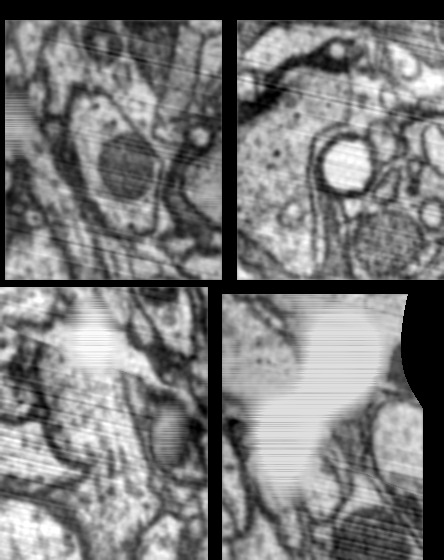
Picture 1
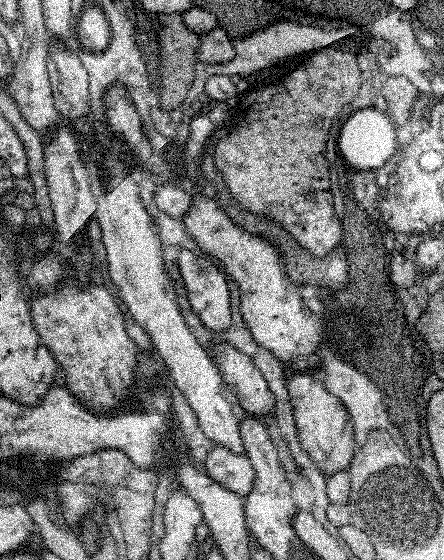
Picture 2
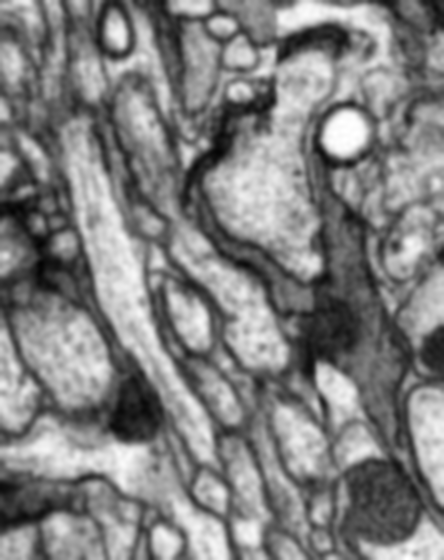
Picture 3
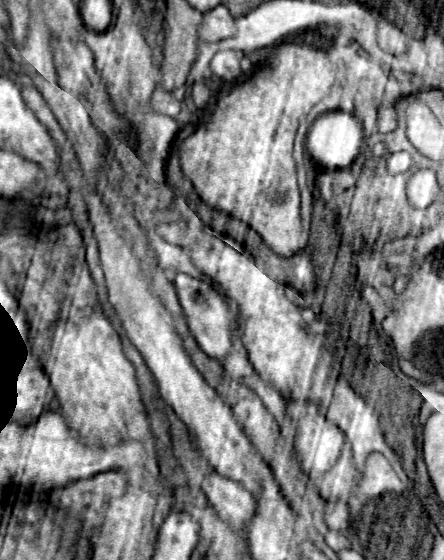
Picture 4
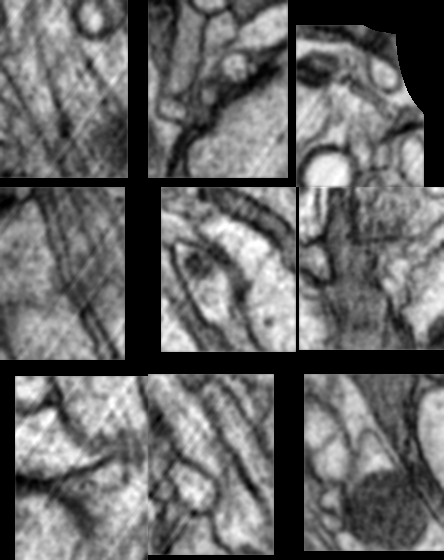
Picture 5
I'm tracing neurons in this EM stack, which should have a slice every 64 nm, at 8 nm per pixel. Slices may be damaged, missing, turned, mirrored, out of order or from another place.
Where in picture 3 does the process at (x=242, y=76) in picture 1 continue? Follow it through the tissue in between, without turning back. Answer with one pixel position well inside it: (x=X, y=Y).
(x=238, y=92)

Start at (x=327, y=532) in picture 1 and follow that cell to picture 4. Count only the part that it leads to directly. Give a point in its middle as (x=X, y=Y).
(x=339, y=516)

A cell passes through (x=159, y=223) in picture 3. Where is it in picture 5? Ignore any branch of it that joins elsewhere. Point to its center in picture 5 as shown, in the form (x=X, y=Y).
(x=193, y=207)

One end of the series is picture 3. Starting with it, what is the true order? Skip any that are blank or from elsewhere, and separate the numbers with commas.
3, 2, 4, 5, 1

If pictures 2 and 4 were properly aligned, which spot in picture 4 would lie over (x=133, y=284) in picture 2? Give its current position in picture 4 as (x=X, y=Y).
(x=130, y=307)

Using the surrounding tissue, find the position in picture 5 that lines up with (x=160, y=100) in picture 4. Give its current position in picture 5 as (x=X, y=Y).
(x=167, y=103)

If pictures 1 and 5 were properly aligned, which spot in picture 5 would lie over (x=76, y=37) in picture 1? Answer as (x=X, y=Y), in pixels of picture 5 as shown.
(x=67, y=16)

